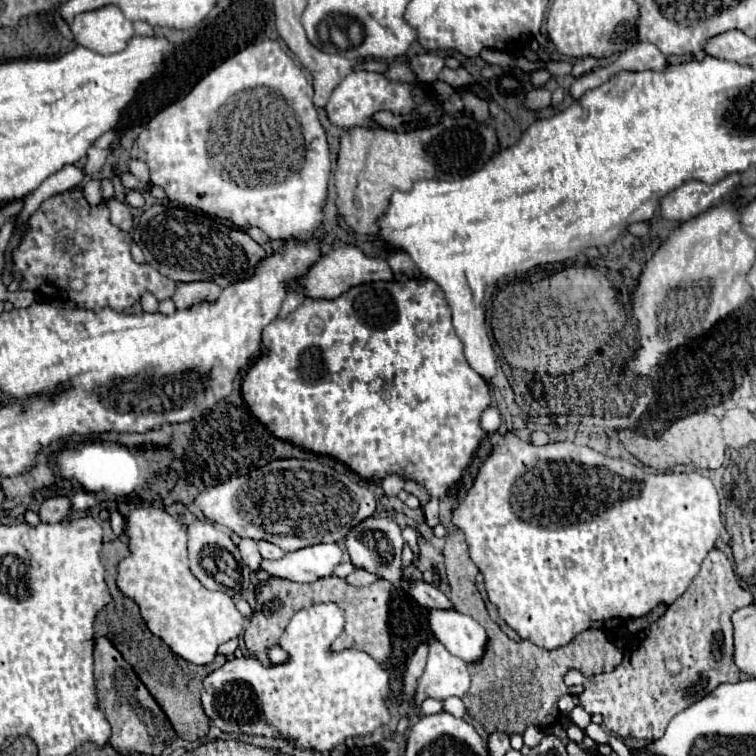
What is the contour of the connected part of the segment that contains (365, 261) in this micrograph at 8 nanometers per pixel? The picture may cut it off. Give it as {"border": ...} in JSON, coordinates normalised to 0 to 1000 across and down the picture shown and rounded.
{"border":[[[451,324],[438,329],[422,345],[417,345],[409,353],[409,358],[390,372],[388,382],[398,385],[403,393],[411,393],[411,396],[446,396],[446,390],[454,390],[456,385],[462,385],[462,380],[470,380],[478,374],[493,374],[493,372],[517,372],[517,369],[520,369],[520,358],[515,356],[509,343],[485,340],[472,327]]]}

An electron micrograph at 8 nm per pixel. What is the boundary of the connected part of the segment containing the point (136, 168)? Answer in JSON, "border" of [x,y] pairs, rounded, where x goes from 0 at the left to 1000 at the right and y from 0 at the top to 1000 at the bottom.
{"border":[[[173,213],[173,229],[189,239],[189,242],[197,242],[197,221],[189,216],[189,213]]]}

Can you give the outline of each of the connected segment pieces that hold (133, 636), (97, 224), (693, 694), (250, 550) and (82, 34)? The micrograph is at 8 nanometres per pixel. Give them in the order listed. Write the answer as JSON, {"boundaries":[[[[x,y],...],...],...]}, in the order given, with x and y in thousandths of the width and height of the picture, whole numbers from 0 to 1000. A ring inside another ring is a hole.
{"boundaries":[[[[147,779],[144,784],[149,795],[131,808],[126,821],[126,843],[142,843],[155,856],[155,861],[160,861],[165,874],[176,882],[176,888],[181,888],[181,896],[192,903],[194,914],[218,940],[218,946],[224,948],[229,964],[239,978],[258,980],[263,975],[271,975],[276,967],[276,948],[271,946],[263,925],[266,901],[271,898],[271,893],[276,893],[276,888],[292,880],[292,874],[290,877],[284,874],[279,880],[255,880],[239,869],[231,869],[229,861],[194,832],[192,821],[184,813],[184,803],[176,792],[171,792],[171,800],[168,798],[160,800],[157,795],[160,784],[155,779]],[[263,964],[266,964],[266,972],[263,972]]],[[[102,247],[57,266],[52,276],[36,290],[36,306],[15,335],[15,345],[17,345],[15,358],[25,372],[25,382],[52,385],[70,396],[91,396],[102,406],[112,406],[120,411],[131,411],[136,406],[147,406],[149,411],[163,411],[179,403],[187,396],[187,390],[194,385],[202,388],[208,398],[229,393],[234,377],[226,369],[218,369],[200,351],[179,348],[171,332],[171,321],[173,321],[173,311],[160,306],[144,292],[142,269],[134,266],[128,271],[118,271],[110,261],[110,250]]],[[[951,726],[938,729],[914,776],[861,824],[854,840],[840,841],[816,885],[774,896],[774,914],[766,919],[766,933],[779,946],[798,946],[798,959],[819,975],[851,980],[872,978],[888,948],[898,940],[938,919],[951,903],[978,901],[980,888],[970,874],[970,835],[962,835],[967,845],[954,845],[956,835],[951,835],[951,824],[967,824],[967,811],[993,798],[996,787],[975,771],[959,731]],[[882,872],[901,874],[903,882],[898,893],[882,888]]],[[[319,713],[316,729],[319,729],[321,745],[324,745],[329,753],[340,755],[340,753],[343,753],[343,745],[345,745],[345,734],[343,734],[343,729],[340,729],[340,718],[337,718],[335,713]]],[[[152,7],[107,17],[91,36],[104,60],[134,73],[163,67],[171,52],[179,49],[176,30]]]]}

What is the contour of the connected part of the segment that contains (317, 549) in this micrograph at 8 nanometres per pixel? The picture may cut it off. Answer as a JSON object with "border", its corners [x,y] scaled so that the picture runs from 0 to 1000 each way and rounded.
{"border":[[[422,718],[398,729],[380,731],[374,739],[361,742],[361,761],[393,771],[411,771],[417,766],[435,763],[451,739],[454,726],[446,718]]]}

